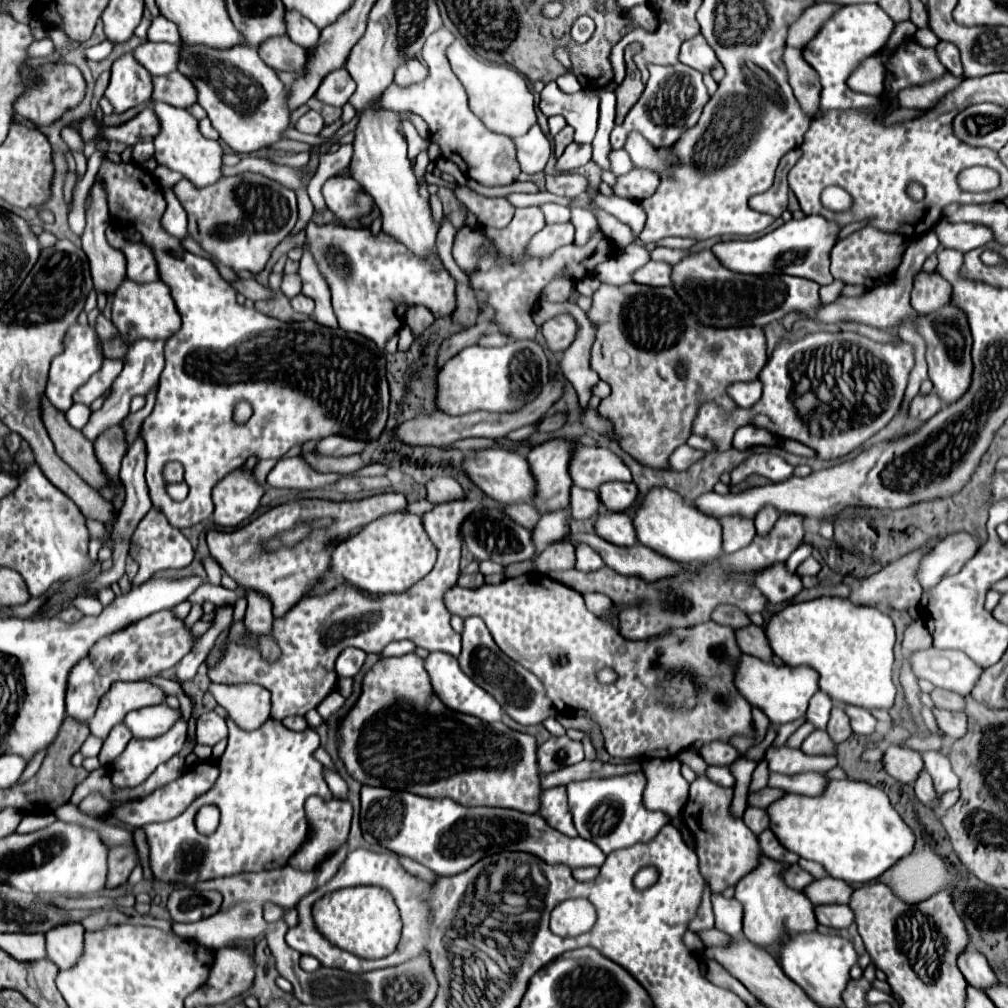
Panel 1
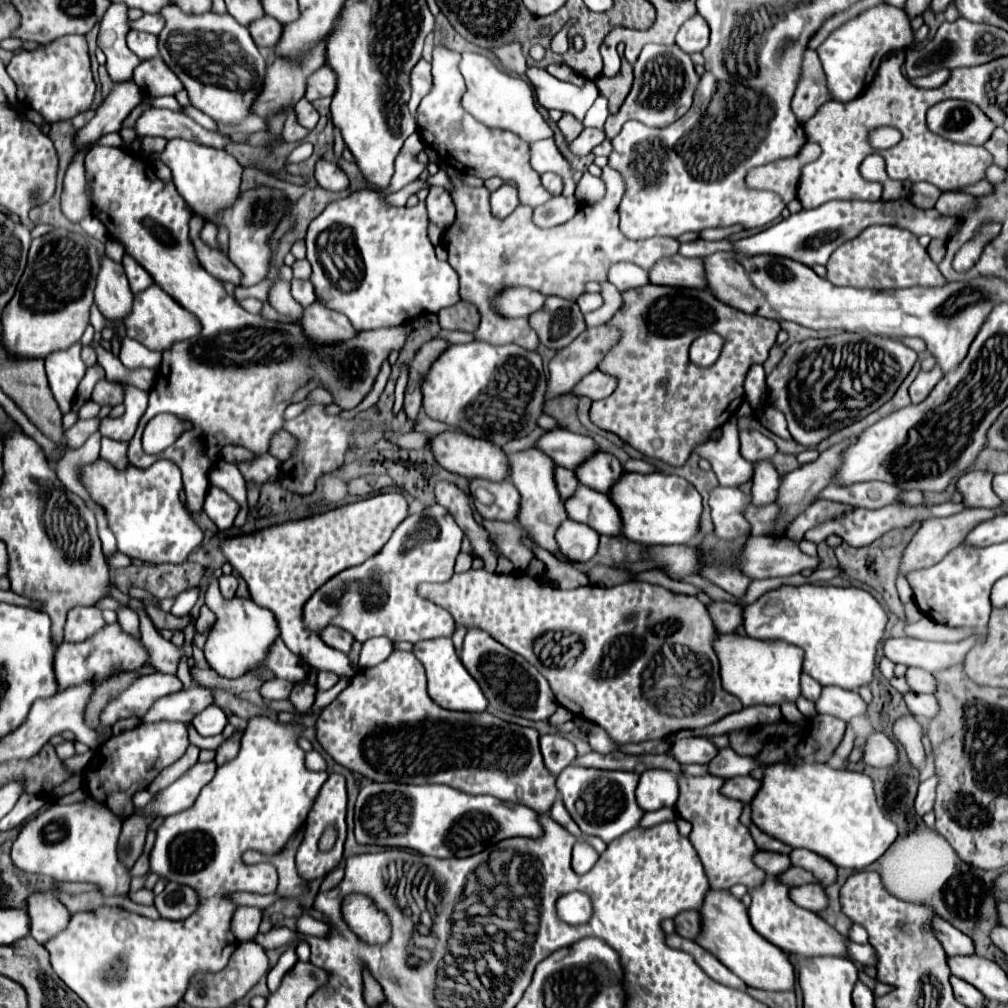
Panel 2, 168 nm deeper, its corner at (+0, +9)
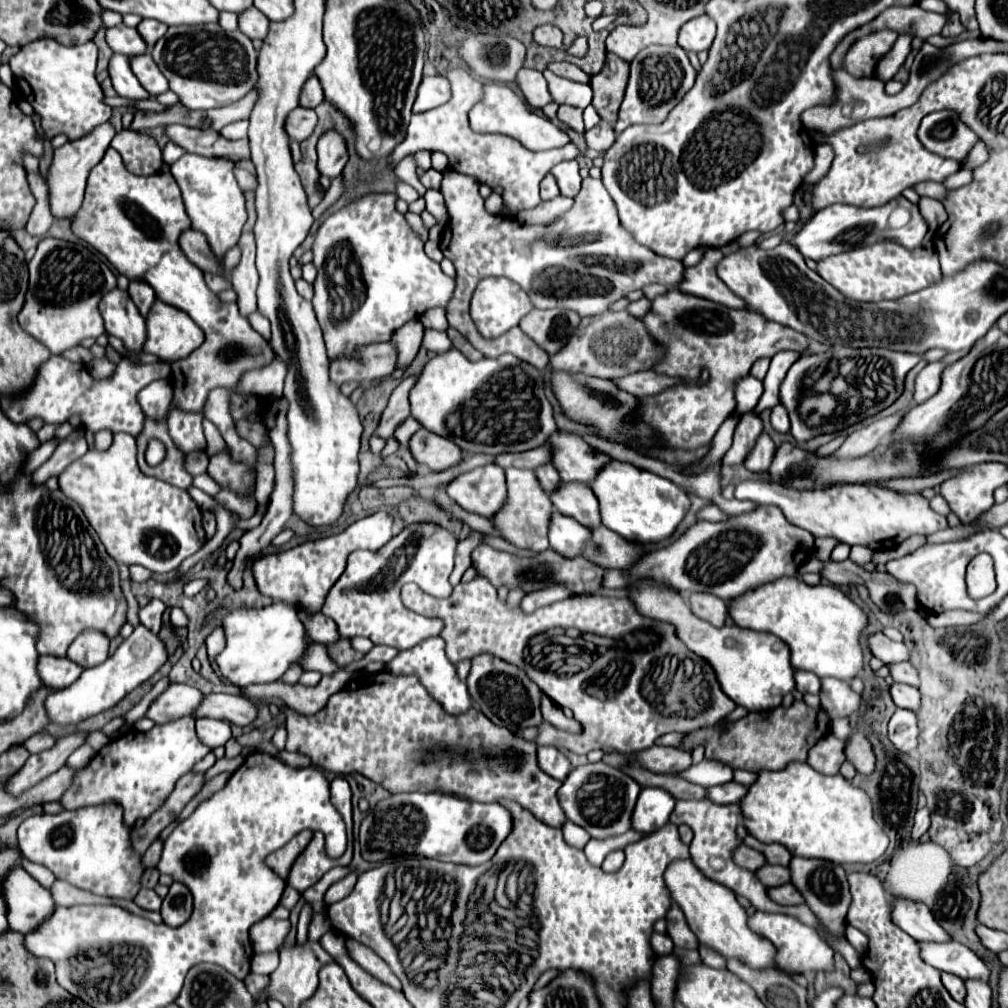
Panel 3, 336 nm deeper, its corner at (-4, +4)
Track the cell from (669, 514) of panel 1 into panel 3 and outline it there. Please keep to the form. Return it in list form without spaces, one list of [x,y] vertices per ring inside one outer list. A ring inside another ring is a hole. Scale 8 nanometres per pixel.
[[[615,459],[599,471],[595,483],[591,483],[591,489],[599,499],[599,515],[603,515],[603,525],[635,543],[661,543],[669,539],[691,505],[687,493],[669,479]]]

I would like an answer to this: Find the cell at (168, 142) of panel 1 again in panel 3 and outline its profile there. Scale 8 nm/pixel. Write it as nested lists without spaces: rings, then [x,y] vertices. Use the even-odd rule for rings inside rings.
[[[185,153],[179,161],[169,165],[171,175],[181,187],[183,203],[191,219],[191,227],[201,231],[207,237],[207,243],[211,251],[219,255],[219,261],[223,261],[223,255],[237,245],[241,229],[247,221],[245,197],[237,185],[233,169],[235,163],[229,159],[207,159],[191,153]]]

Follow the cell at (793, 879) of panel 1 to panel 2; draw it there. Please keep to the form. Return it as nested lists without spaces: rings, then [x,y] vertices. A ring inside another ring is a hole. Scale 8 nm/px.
[[[757,852],[755,854],[755,864],[765,870],[765,874],[771,874],[771,876],[779,876],[783,874],[783,870],[789,870],[793,864],[789,860],[789,856],[785,854],[771,854],[771,852]]]

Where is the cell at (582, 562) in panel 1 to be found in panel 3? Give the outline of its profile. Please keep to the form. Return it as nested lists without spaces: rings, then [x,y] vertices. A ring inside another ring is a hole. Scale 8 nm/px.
[[[559,511],[551,513],[549,543],[551,543],[551,549],[561,553],[563,557],[571,559],[571,557],[581,555],[581,549],[589,537],[591,537],[589,529],[583,527],[581,523],[577,523],[575,519],[571,519]]]

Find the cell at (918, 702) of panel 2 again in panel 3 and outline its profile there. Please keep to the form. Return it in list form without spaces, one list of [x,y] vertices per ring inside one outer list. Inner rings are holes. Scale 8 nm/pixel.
[[[893,683],[889,687],[891,699],[897,707],[909,709],[909,711],[917,711],[919,707],[919,691],[915,687],[907,687],[905,683]]]

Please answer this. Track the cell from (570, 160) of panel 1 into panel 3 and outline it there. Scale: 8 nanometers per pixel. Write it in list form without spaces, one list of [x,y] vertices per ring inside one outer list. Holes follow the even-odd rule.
[[[601,121],[593,129],[585,131],[585,139],[587,139],[587,147],[589,149],[603,153],[615,143],[615,131],[607,121]]]

